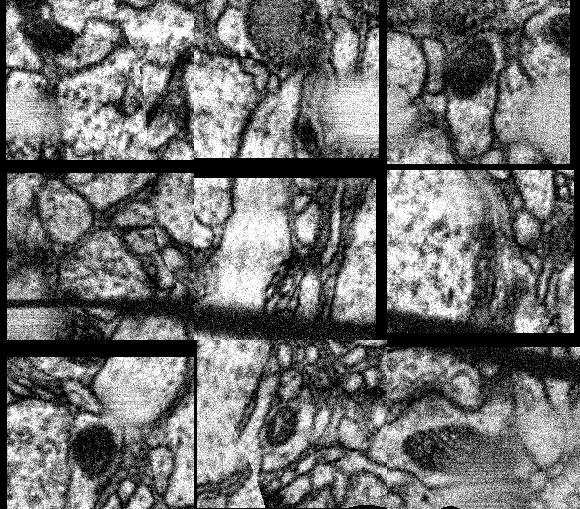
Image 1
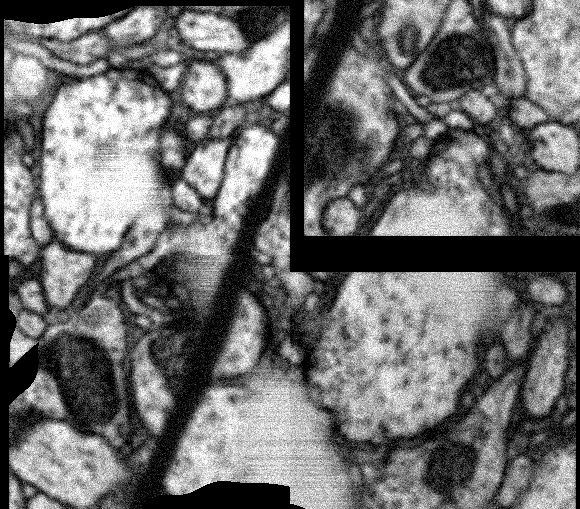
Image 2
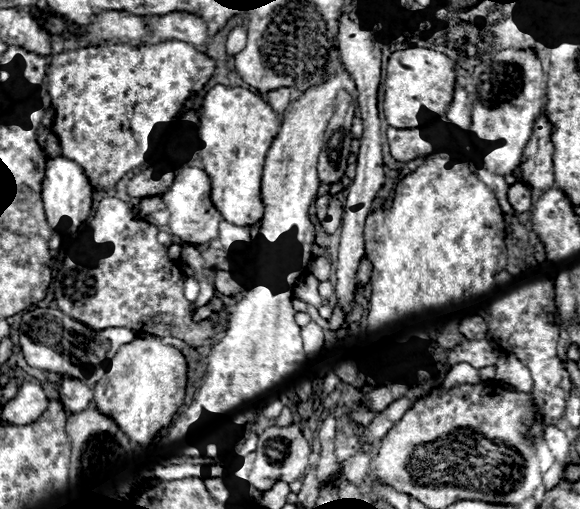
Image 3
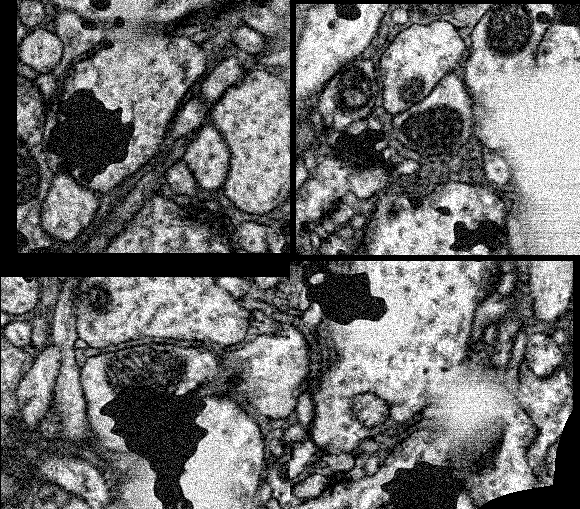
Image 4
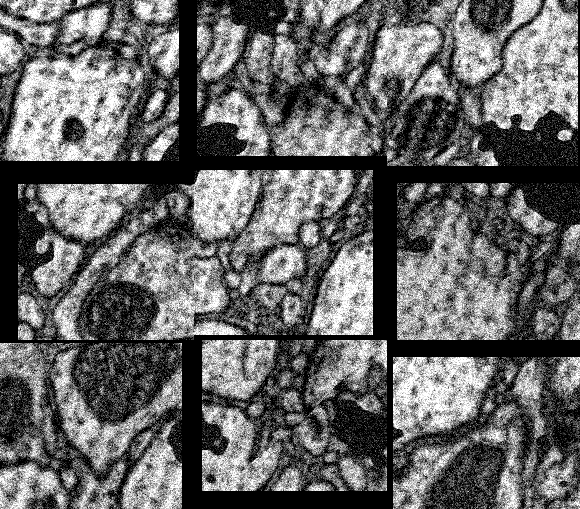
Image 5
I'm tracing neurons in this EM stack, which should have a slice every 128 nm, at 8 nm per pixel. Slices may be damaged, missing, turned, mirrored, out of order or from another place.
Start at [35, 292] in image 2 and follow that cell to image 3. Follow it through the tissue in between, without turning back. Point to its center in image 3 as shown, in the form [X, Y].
[74, 395]

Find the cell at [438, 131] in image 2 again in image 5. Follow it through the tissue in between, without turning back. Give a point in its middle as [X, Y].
[415, 193]

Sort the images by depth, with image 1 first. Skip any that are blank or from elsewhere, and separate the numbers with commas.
1, 3, 4, 5, 2

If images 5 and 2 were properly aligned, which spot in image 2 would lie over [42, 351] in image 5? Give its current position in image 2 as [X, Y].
[122, 330]

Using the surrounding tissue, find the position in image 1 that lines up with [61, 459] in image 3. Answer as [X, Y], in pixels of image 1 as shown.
[53, 431]

